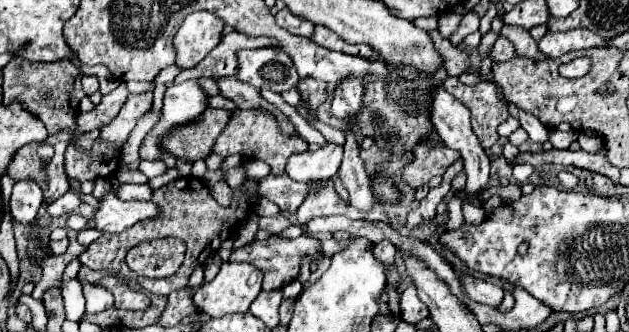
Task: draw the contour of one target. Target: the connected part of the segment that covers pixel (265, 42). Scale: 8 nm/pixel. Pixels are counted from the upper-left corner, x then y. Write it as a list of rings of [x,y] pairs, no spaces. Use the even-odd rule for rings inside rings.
[[[227,33],[221,43],[195,67],[185,69],[177,75],[175,83],[185,83],[189,79],[199,77],[231,77],[239,71],[237,53],[241,49],[257,49],[257,47],[279,47],[279,41],[273,37],[249,37],[243,33]]]

